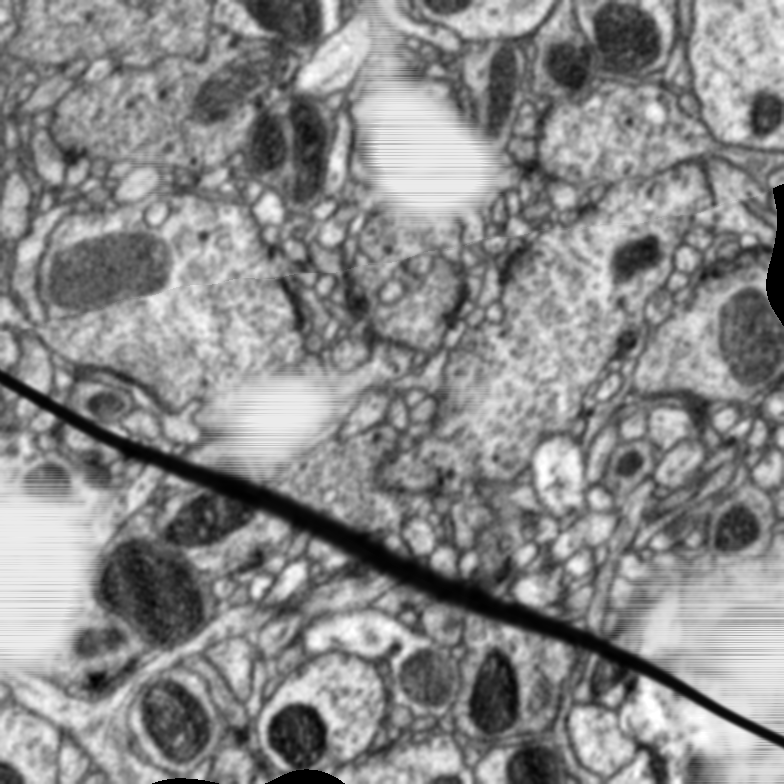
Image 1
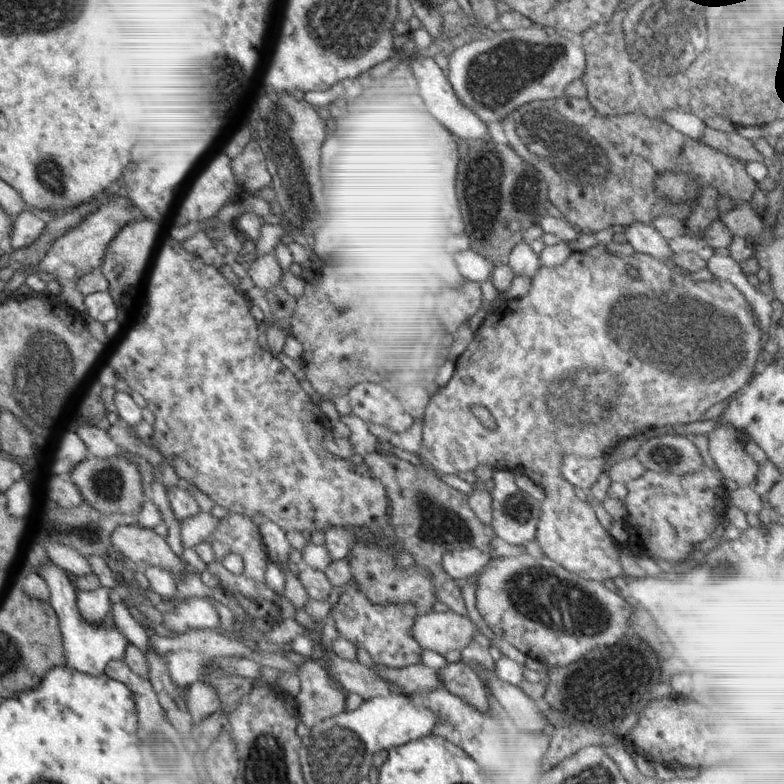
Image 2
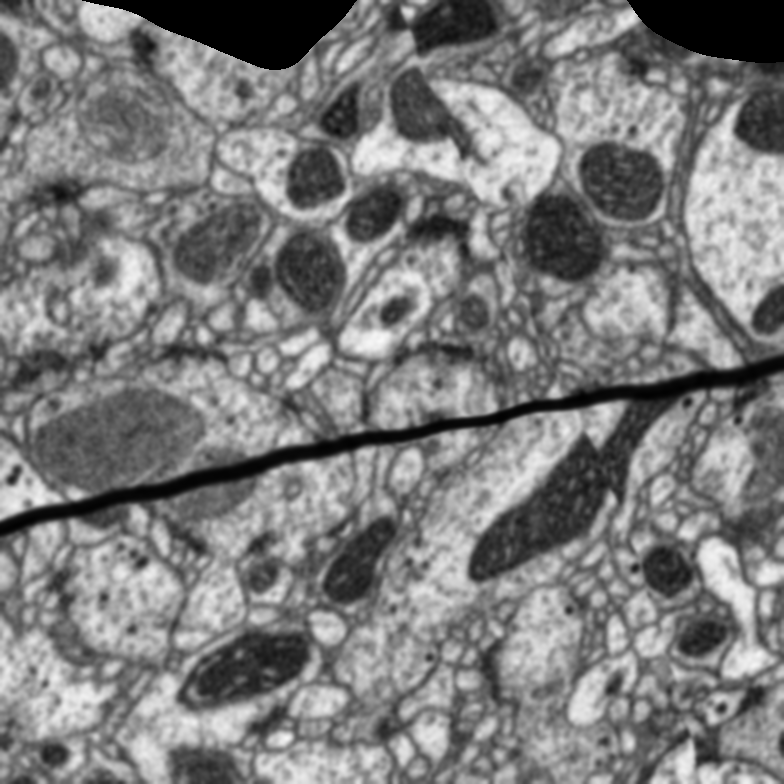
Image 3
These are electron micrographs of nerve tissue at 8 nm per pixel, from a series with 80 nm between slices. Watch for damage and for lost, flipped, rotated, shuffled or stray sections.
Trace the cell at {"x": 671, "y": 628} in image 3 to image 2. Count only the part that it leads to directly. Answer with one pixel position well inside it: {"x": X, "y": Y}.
{"x": 143, "y": 547}

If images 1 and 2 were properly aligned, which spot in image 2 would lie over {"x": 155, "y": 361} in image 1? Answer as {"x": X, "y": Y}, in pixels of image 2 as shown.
{"x": 606, "y": 410}

